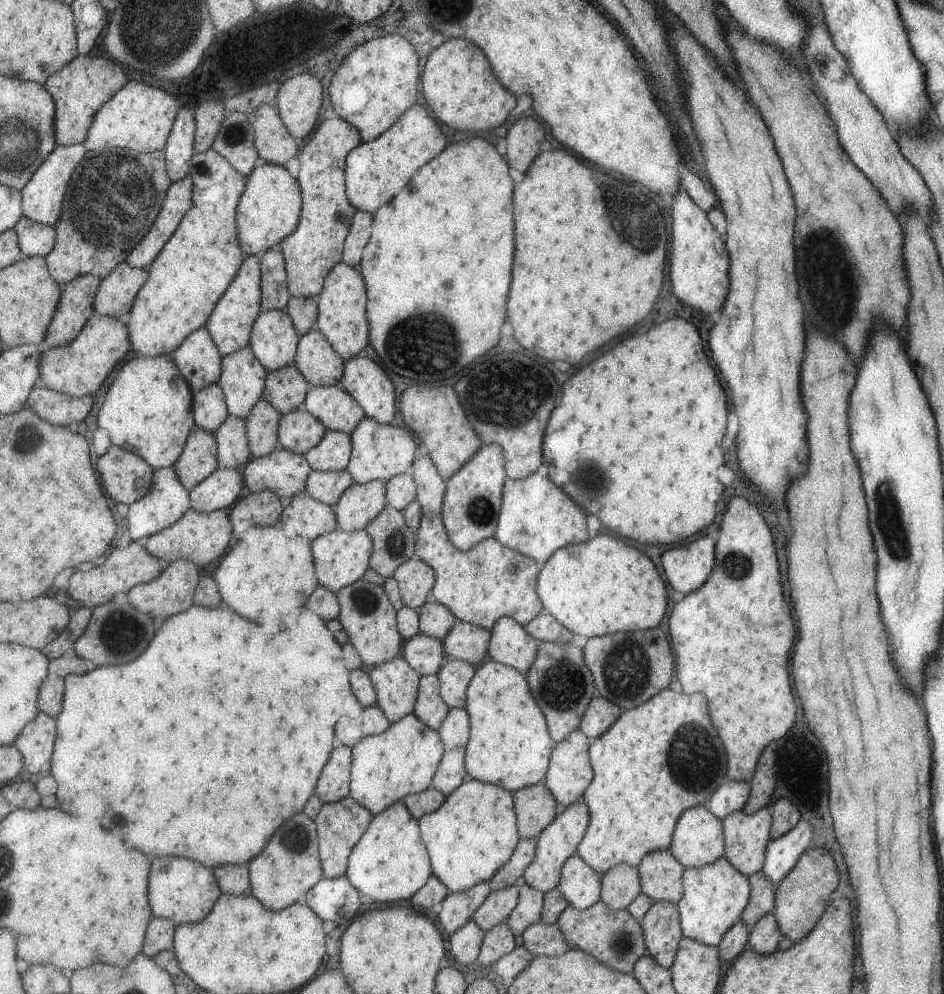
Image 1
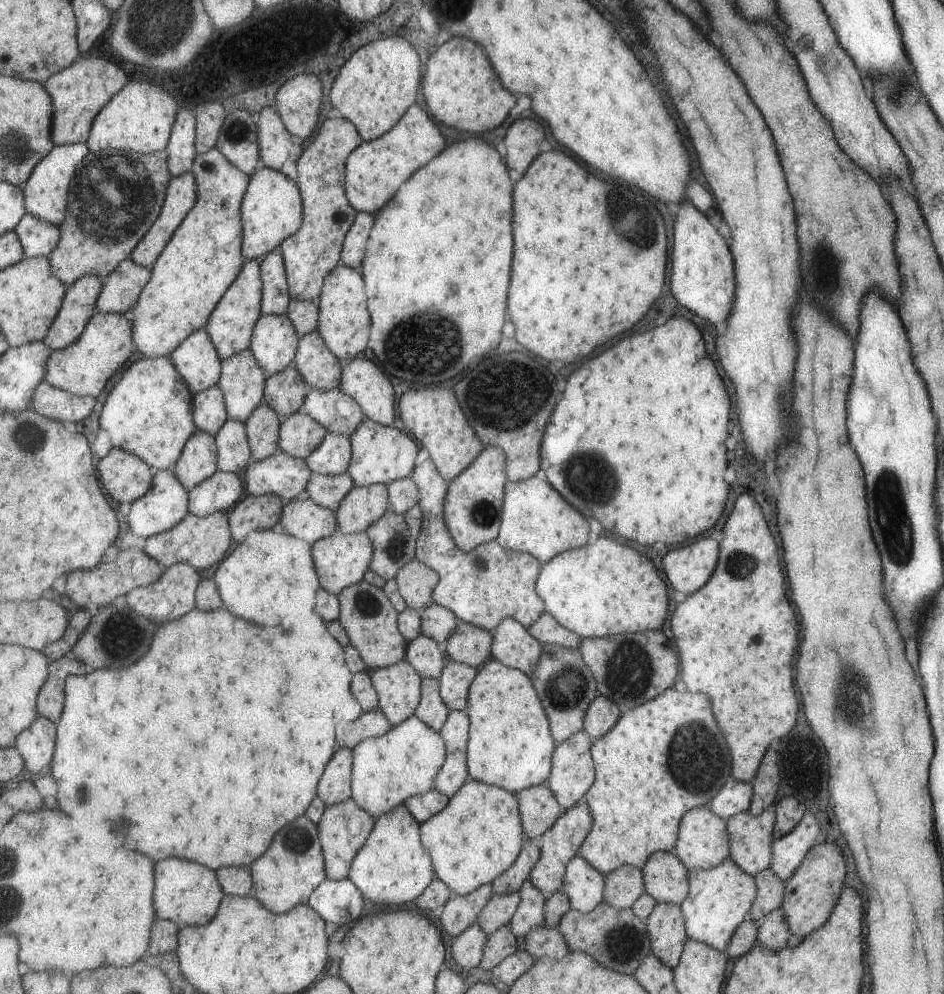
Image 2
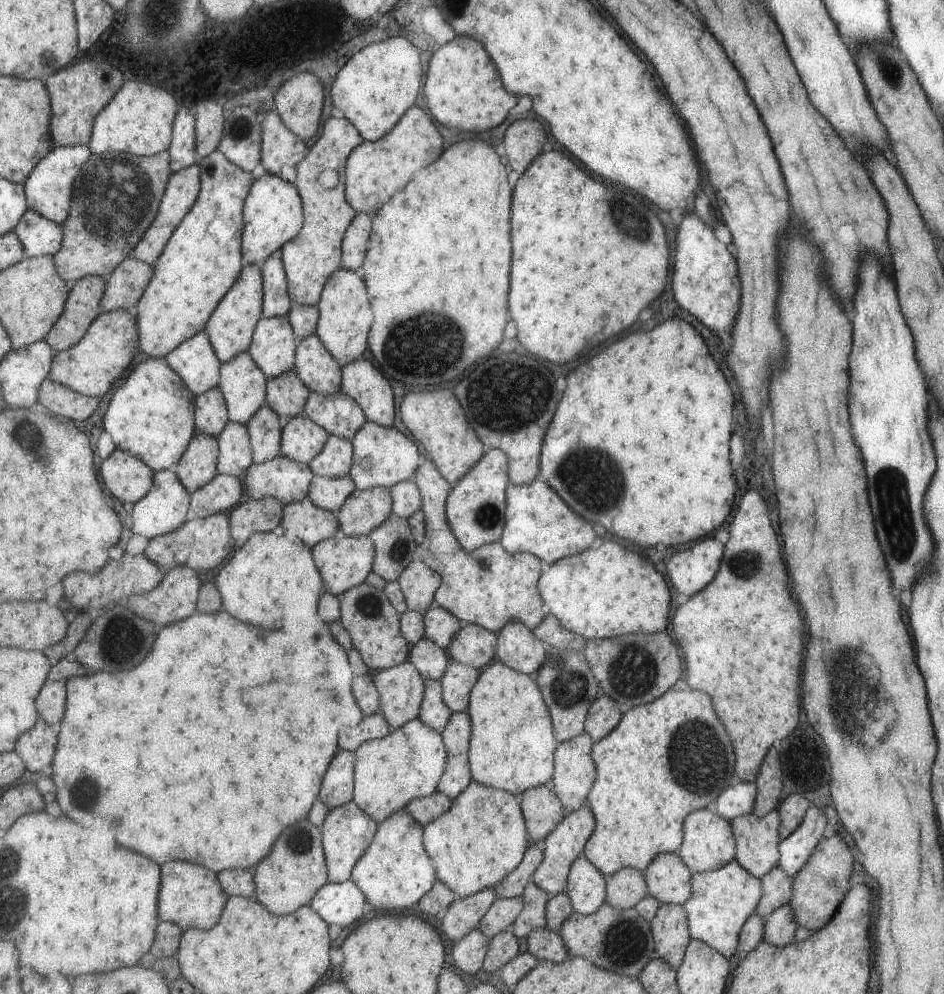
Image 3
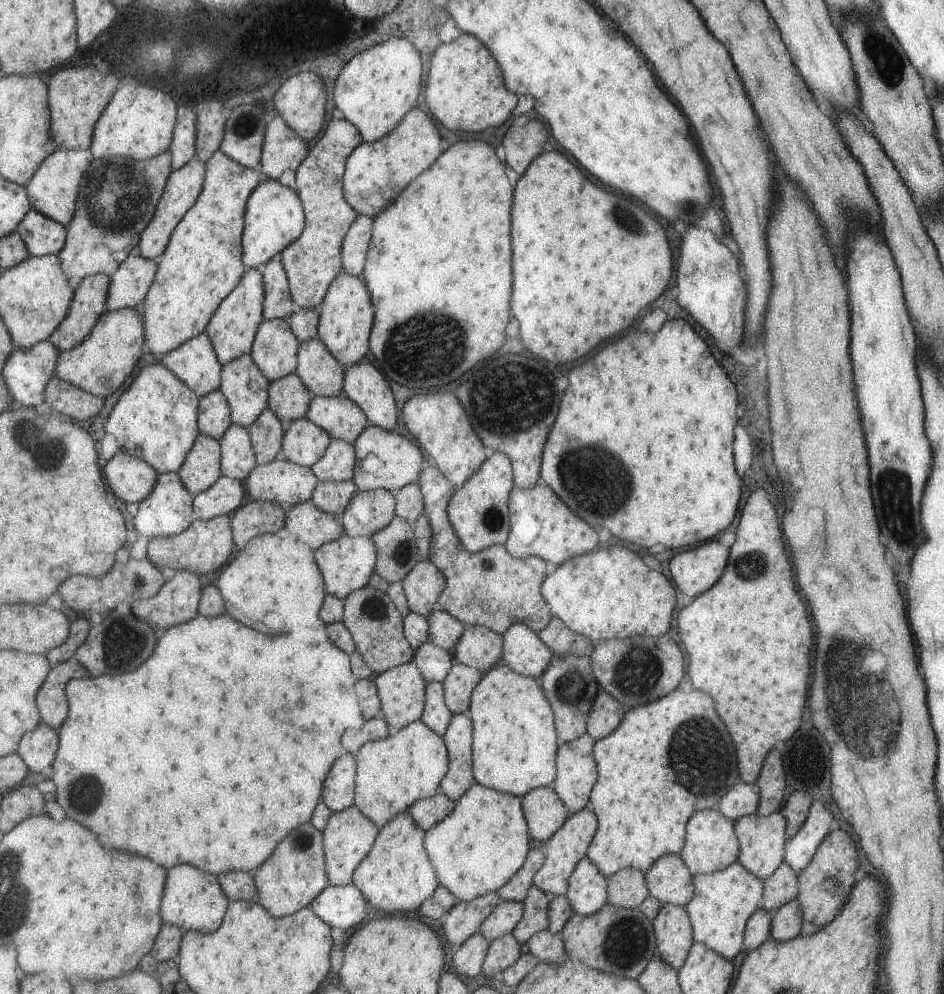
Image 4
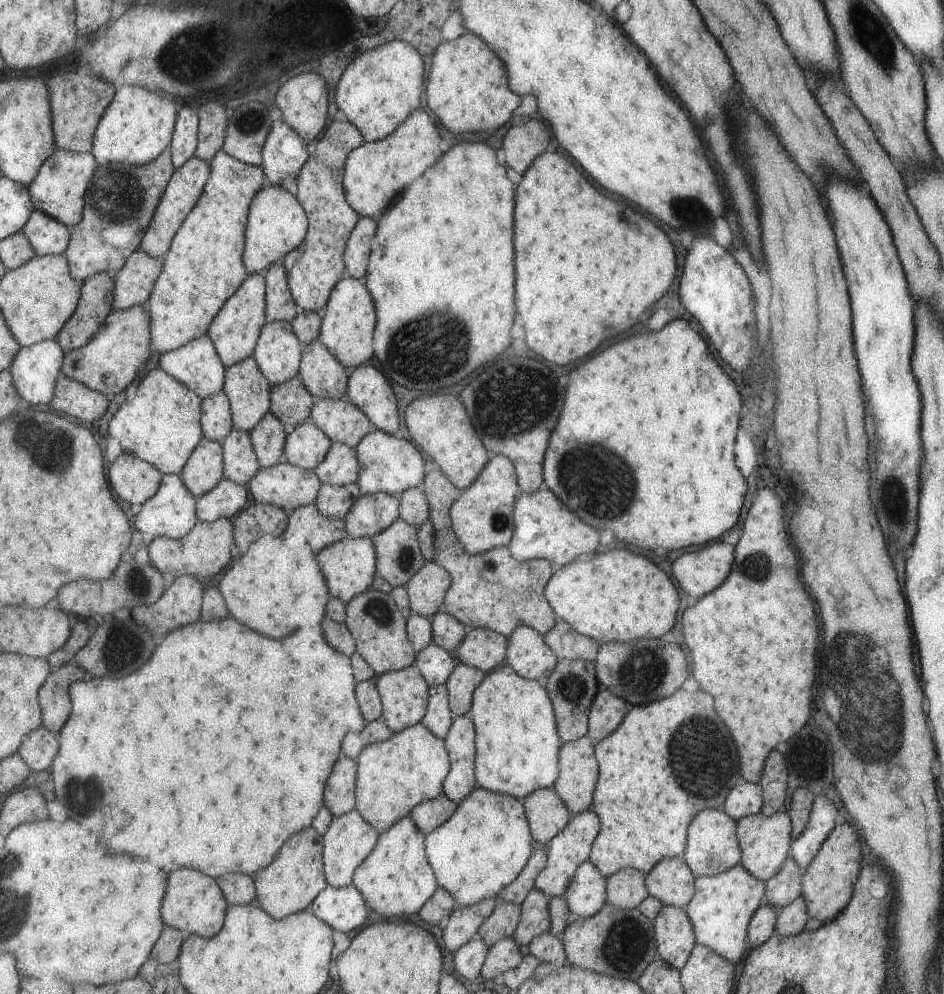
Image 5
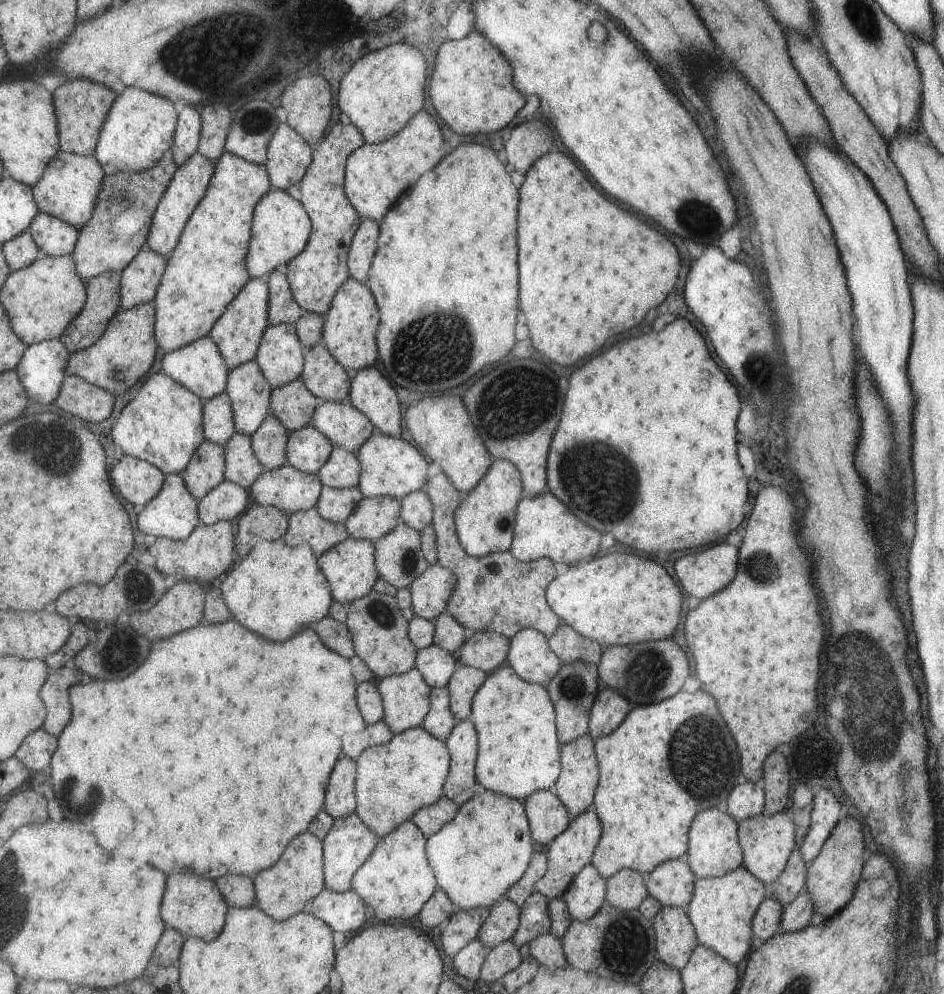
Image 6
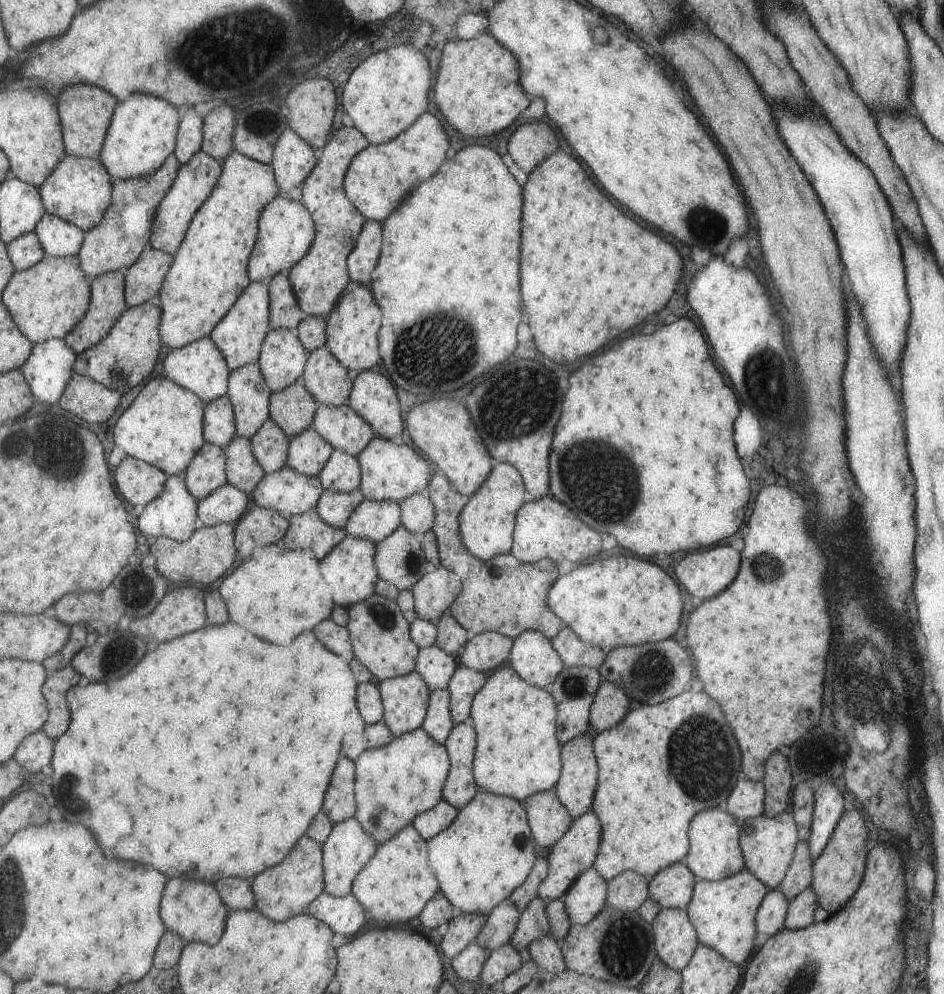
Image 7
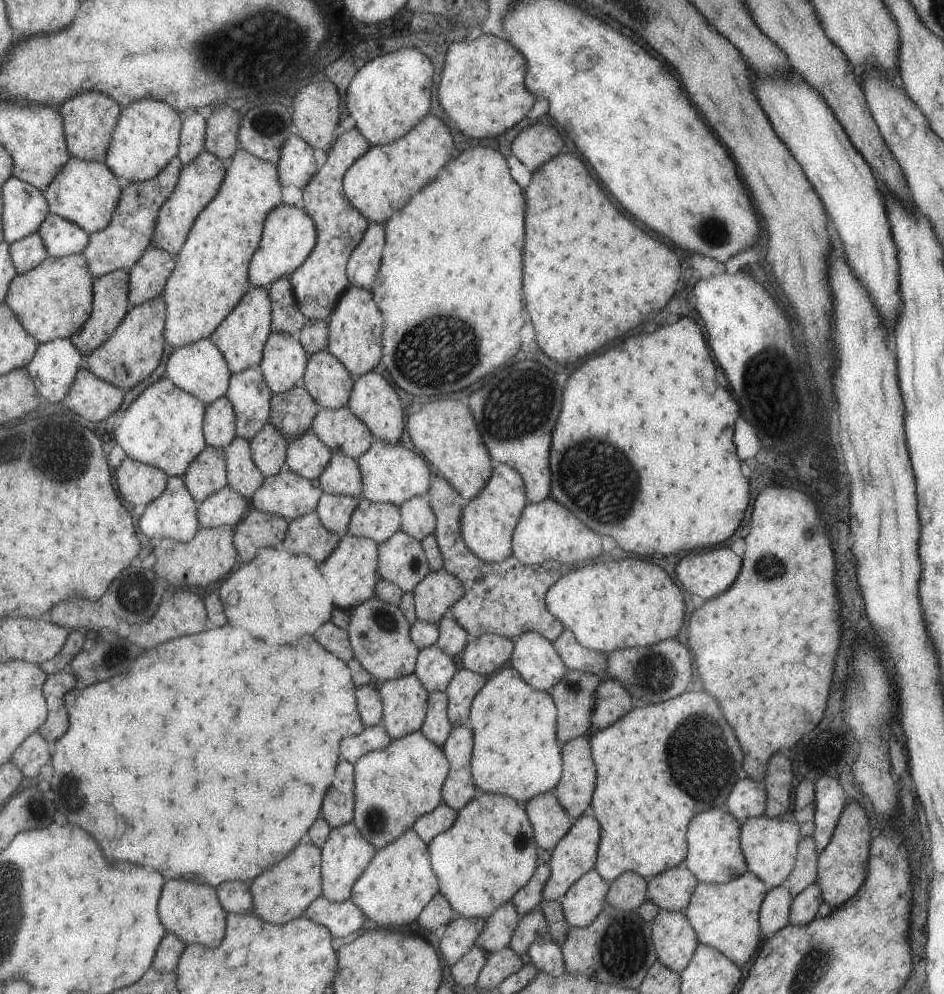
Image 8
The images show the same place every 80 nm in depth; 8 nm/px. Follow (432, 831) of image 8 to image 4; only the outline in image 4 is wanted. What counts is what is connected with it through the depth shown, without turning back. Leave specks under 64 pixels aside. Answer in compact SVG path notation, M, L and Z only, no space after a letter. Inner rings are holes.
M439 792L428 799L415 801L406 812L425 832L428 828L441 822L453 810L453 807L454 802Z

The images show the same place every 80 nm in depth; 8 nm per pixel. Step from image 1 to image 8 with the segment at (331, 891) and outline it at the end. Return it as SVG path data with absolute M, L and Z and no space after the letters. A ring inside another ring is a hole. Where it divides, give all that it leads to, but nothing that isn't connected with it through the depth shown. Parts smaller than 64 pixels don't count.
M321 896L309 903L302 916L311 922L322 924L332 937L337 938L355 932L367 919L350 898L340 903L332 903Z

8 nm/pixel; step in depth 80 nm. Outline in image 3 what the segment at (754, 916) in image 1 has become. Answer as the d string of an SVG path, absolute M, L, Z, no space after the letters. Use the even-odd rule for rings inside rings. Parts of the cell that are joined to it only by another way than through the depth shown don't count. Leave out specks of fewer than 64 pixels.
M777 866L769 870L769 872L765 872L759 878L759 882L761 897L757 902L757 906L755 906L754 913L762 921L765 921L773 910L789 903L789 898L791 898L791 882L793 880Z

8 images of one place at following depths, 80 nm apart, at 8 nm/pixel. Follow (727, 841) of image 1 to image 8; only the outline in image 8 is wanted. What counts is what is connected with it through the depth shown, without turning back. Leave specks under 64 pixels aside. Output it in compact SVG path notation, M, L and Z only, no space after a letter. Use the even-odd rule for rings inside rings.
M764 814L745 819L740 825L739 842L746 870L762 880L769 888L779 886L794 867L800 839L798 824L791 814L767 818Z

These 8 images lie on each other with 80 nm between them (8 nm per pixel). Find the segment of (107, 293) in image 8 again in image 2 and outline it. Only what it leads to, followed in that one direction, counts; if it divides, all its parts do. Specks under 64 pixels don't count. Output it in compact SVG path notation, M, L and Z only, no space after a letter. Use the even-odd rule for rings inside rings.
M93 275L82 276L70 284L64 292L61 308L43 337L45 346L54 351L65 348L79 338L87 321L97 310L96 298L101 287L102 280Z

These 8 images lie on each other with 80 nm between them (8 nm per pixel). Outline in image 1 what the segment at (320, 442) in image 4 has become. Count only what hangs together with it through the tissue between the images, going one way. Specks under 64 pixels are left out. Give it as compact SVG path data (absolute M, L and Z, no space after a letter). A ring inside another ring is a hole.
M297 408L280 415L278 443L289 452L303 455L323 438L327 429L307 411Z

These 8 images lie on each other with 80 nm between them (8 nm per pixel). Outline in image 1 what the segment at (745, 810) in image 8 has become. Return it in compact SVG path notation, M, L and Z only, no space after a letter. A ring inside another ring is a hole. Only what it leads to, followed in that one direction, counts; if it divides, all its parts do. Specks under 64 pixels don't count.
M726 778L709 797L705 807L715 817L722 818L735 811L742 811L750 793L750 783Z

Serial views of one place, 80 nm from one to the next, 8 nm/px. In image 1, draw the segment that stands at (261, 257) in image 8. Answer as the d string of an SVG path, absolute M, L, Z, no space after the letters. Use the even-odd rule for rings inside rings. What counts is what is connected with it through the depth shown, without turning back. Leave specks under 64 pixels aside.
M264 163L255 167L246 178L245 190L241 193L235 213L235 220L238 230L238 243L242 253L259 256L273 248L289 236L297 226L300 215L301 193L297 181L284 170L281 165Z

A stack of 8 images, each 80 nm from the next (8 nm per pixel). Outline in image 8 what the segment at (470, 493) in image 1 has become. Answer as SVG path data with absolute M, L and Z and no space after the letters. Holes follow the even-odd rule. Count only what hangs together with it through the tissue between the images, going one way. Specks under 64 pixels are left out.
M494 462L486 485L461 509L460 536L465 546L477 558L488 563L498 563L511 557L512 534L526 504L524 484L519 473L506 464Z

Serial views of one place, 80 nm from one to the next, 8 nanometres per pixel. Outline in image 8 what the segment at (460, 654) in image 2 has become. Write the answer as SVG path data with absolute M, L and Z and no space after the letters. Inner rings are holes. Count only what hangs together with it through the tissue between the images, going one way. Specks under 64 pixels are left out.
M501 635L469 638L462 650L461 664L464 669L488 677L508 664L513 647L514 643Z

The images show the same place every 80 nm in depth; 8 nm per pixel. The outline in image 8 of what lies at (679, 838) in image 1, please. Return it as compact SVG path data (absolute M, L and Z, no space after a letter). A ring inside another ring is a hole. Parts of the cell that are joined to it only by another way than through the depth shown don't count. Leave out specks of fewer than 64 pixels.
M720 808L693 815L686 830L686 857L682 865L693 874L699 883L719 885L741 876L746 871L746 862L740 847L741 823L727 811Z

